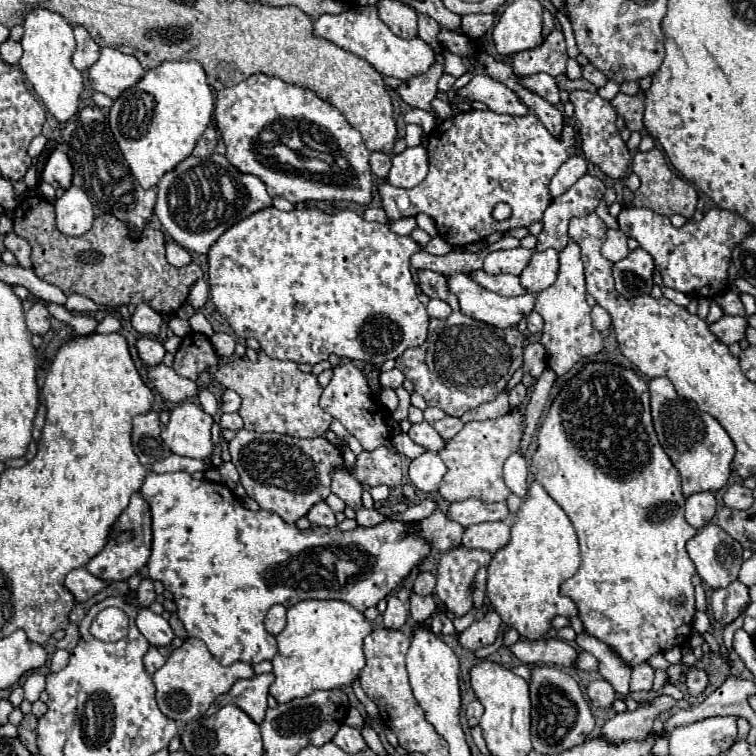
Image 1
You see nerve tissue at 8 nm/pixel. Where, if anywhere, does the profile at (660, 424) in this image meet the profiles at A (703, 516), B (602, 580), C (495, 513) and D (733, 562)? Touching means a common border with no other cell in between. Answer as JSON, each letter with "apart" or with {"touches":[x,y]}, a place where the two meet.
{"A":{"touches":[700,491]},"B":{"touches":[660,443]},"C":"apart","D":"apart"}

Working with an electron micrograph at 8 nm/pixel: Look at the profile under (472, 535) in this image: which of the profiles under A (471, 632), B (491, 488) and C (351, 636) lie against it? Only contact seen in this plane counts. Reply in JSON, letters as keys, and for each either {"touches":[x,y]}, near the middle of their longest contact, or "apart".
{"A":"apart","B":"apart","C":"apart"}

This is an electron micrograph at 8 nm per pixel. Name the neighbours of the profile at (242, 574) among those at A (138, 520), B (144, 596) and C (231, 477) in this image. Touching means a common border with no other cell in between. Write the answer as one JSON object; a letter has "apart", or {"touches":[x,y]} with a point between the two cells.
{"A":{"touches":[151,527]},"B":{"touches":[149,577]},"C":{"touches":[226,485]}}

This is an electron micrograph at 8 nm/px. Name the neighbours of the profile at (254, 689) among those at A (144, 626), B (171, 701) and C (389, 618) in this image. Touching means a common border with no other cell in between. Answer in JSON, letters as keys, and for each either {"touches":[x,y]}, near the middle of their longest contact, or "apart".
{"A":"apart","B":{"touches":[232,686]},"C":"apart"}

